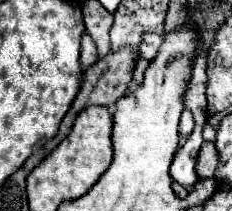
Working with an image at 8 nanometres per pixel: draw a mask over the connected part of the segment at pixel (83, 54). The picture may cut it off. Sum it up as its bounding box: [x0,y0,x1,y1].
[80,31,96,69]

